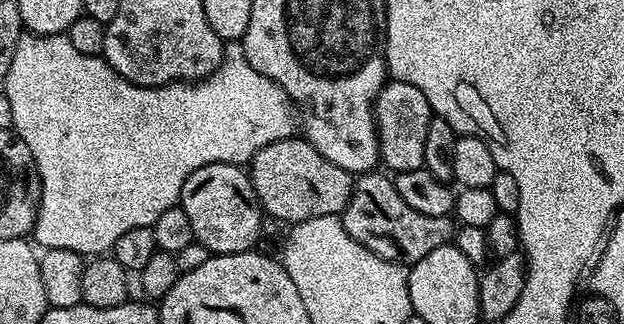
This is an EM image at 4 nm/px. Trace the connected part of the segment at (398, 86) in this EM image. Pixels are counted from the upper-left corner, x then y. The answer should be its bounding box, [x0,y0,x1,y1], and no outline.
[376,79,433,173]

